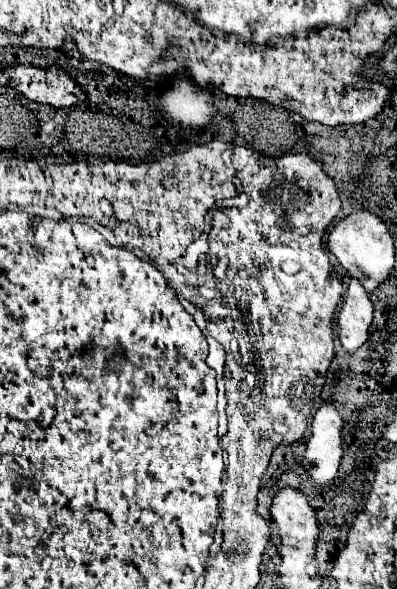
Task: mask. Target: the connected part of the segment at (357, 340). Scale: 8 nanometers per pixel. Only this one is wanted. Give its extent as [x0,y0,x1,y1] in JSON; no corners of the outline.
[338,280,372,354]

